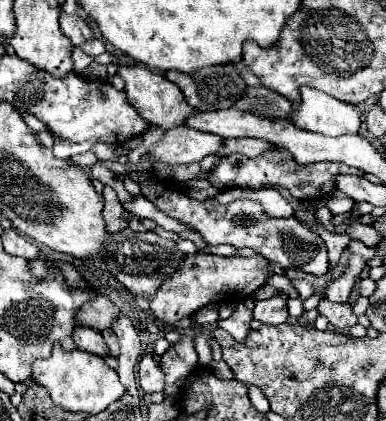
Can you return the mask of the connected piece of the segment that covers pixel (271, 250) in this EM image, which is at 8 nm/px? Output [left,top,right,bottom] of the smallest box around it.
[138,178,328,276]

